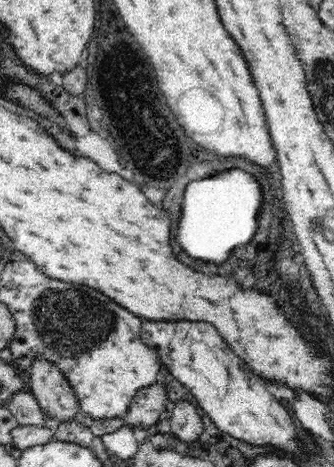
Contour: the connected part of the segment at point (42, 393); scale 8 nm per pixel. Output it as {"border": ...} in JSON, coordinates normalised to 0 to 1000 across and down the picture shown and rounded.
{"border":[[[138,769],[99,773],[81,805],[81,835],[108,852],[123,887],[141,897],[174,895],[183,904],[216,897],[240,876],[240,863],[204,812]]]}

